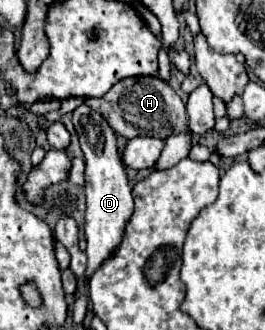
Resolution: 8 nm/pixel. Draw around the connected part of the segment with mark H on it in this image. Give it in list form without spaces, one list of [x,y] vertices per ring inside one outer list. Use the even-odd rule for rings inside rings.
[[[159,77],[121,79],[103,97],[85,99],[85,105],[89,105],[93,111],[97,111],[109,123],[109,127],[125,139],[139,137],[139,135],[167,139],[171,135],[179,135],[179,133],[189,131],[185,103],[169,87],[169,83],[163,83]],[[143,125],[145,125],[145,129],[141,129]]]

